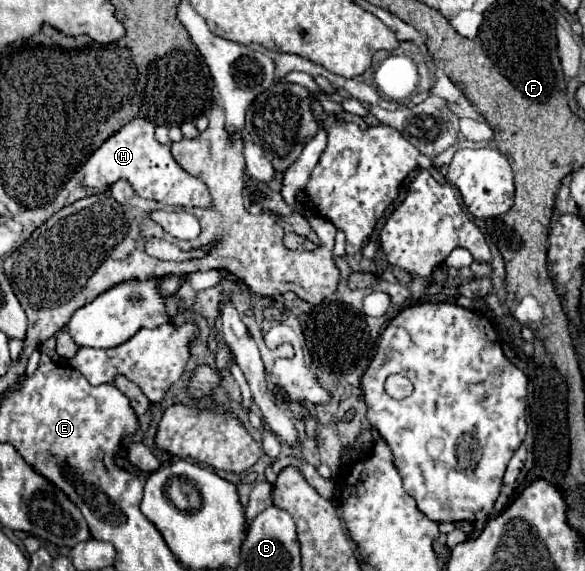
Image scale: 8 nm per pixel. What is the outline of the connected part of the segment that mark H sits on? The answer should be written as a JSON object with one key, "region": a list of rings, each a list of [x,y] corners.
{"region":[[[142,117],[132,119],[120,131],[116,131],[108,141],[88,157],[88,161],[78,169],[80,187],[102,189],[114,185],[118,179],[126,179],[140,197],[162,201],[174,207],[202,207],[212,209],[212,199],[208,187],[188,171],[180,169],[172,157],[170,145],[162,145],[154,137],[154,125]]]}

